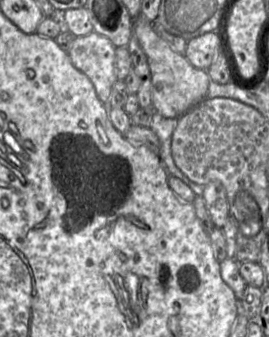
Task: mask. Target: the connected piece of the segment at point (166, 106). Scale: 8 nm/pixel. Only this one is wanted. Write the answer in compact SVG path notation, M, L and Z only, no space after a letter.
M142 16L133 20L133 37L145 53L152 84L152 108L165 118L178 119L206 98L211 79L206 70L194 67L184 56L172 50L153 30L152 22Z

